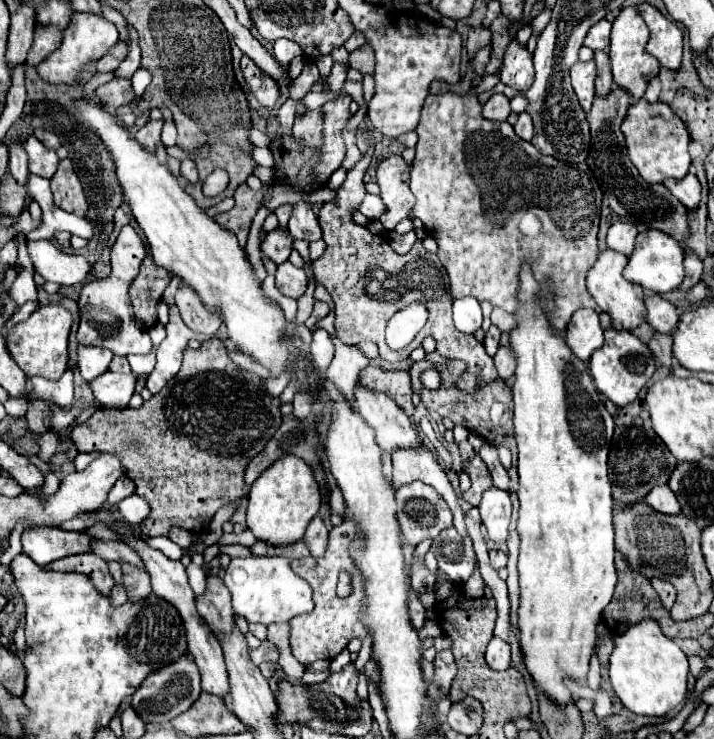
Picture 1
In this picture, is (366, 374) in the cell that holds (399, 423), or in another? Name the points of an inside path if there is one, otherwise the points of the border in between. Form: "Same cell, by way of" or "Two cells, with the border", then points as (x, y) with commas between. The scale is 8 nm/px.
Two cells, with the border (356, 386), (361, 386), (370, 389), (371, 391), (385, 393), (385, 395), (388, 395), (391, 399), (393, 399), (393, 401), (410, 418), (412, 418)

